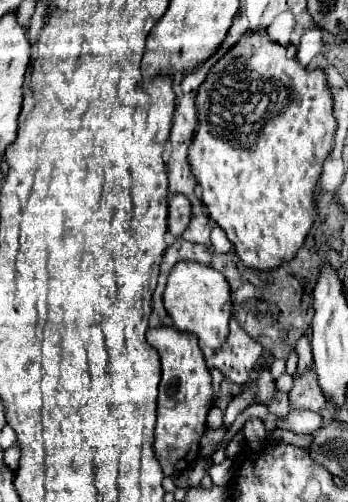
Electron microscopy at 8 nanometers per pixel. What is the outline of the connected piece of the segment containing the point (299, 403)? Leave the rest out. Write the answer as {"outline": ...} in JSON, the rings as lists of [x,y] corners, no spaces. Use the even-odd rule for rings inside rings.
{"outline":[[[313,369],[307,371],[301,377],[295,377],[295,385],[293,385],[293,391],[291,391],[289,409],[291,411],[307,409],[307,411],[319,413],[323,407],[325,407],[323,395],[319,393],[319,387],[317,387],[317,381],[315,381]]]}

